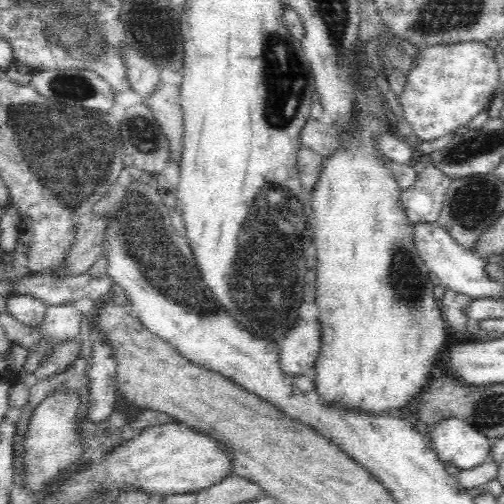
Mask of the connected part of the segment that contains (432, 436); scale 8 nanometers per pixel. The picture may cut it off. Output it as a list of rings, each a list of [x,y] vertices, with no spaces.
[[[459,418],[442,419],[426,435],[430,449],[444,464],[450,463],[460,471],[480,466],[490,456],[492,441],[474,429],[469,422]]]

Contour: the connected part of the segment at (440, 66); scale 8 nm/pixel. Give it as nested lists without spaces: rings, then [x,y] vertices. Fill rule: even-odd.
[[[485,42],[426,46],[417,50],[413,61],[414,68],[407,74],[406,86],[399,101],[403,118],[412,127],[412,140],[417,147],[468,124],[484,110],[484,106],[494,98],[494,91],[499,88],[494,50]]]

